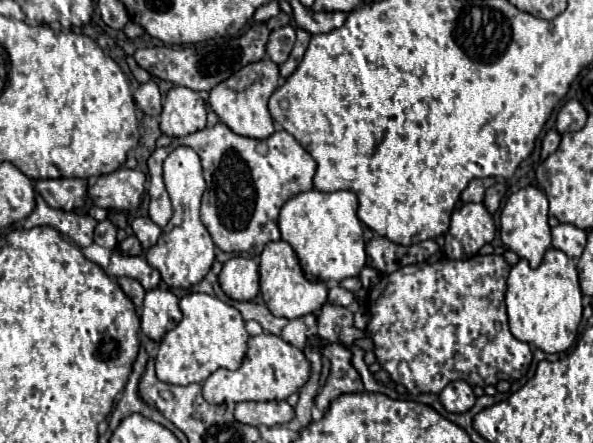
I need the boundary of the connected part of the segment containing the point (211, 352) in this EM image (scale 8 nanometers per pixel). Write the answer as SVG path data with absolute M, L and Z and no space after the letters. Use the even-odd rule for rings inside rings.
M188 294L180 300L182 322L170 330L162 342L156 358L156 374L162 382L188 386L204 382L218 368L238 370L246 356L248 332L238 310L210 294Z

